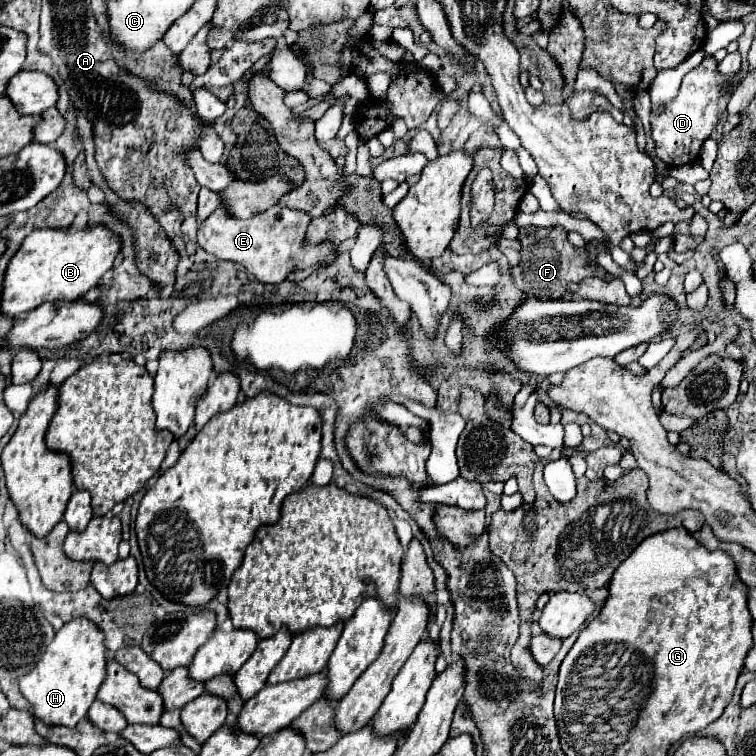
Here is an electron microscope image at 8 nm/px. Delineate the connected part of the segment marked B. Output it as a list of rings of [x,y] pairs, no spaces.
[[[105,226],[83,228],[79,232],[51,228],[33,232],[7,264],[1,290],[1,314],[19,318],[43,302],[69,302],[81,298],[113,268],[119,248],[119,238]]]

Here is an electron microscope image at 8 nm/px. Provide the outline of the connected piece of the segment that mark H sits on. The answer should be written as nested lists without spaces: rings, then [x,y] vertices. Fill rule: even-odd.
[[[77,618],[63,624],[37,666],[19,678],[21,694],[31,702],[33,716],[47,726],[77,726],[77,722],[87,716],[105,678],[105,650],[103,632],[91,620]]]

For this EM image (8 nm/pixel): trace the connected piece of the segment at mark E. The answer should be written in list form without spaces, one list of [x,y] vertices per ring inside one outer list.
[[[273,206],[261,214],[255,214],[249,220],[235,220],[229,214],[225,214],[223,208],[217,208],[199,226],[197,242],[207,254],[213,254],[215,258],[241,264],[259,282],[279,284],[287,278],[291,270],[307,270],[319,262],[331,260],[335,254],[335,248],[329,248],[329,244],[305,244],[305,230],[309,220],[311,218],[305,212],[281,206]]]

